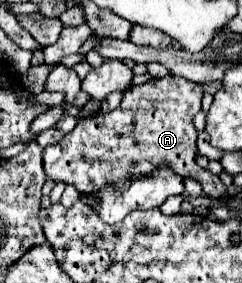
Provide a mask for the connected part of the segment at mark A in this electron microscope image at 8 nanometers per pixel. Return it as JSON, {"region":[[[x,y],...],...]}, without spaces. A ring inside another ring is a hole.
{"region":[[[152,78],[140,86],[130,86],[124,90],[124,98],[120,106],[106,114],[106,116],[88,116],[78,120],[76,128],[66,134],[58,144],[46,146],[44,148],[44,172],[50,180],[54,182],[64,182],[76,186],[80,194],[94,194],[102,188],[116,188],[116,190],[126,190],[130,186],[132,176],[150,176],[158,168],[172,168],[178,176],[194,178],[202,184],[202,190],[210,198],[224,198],[226,196],[226,186],[222,180],[212,174],[210,170],[204,170],[196,164],[196,128],[194,128],[194,114],[200,112],[200,100],[202,100],[202,84],[184,80],[184,78]]]}

